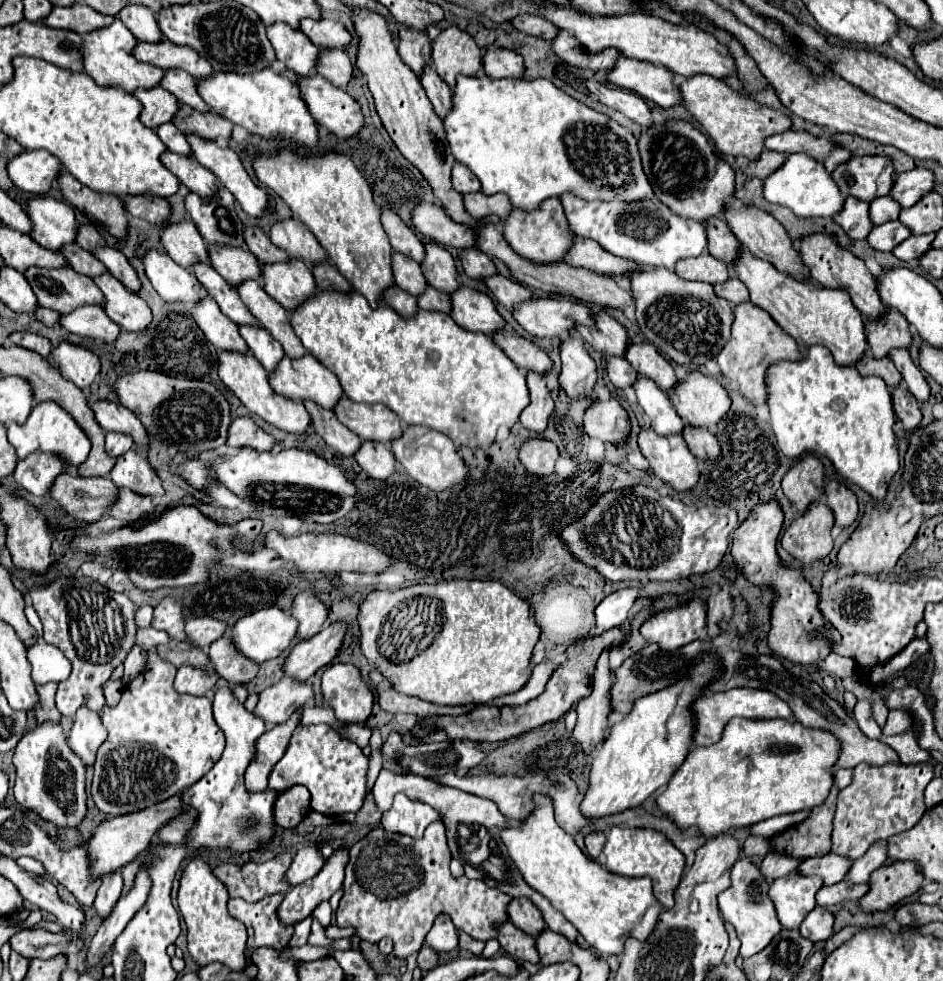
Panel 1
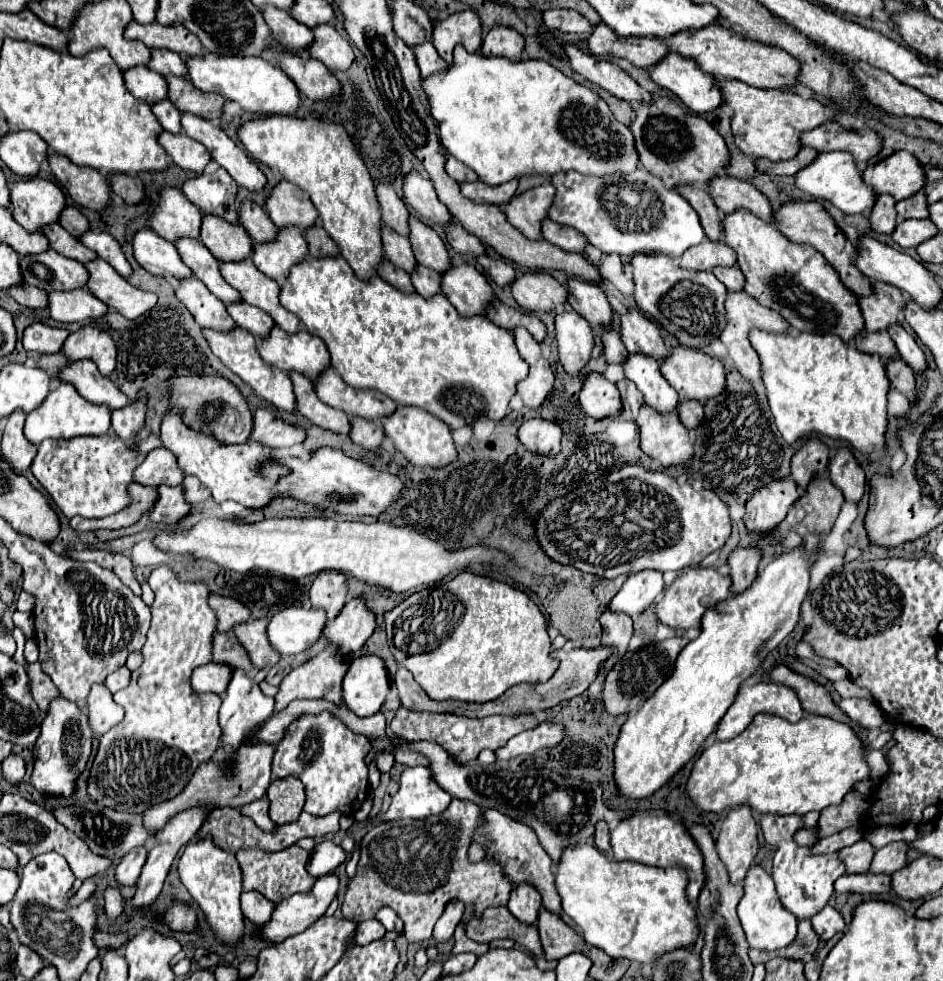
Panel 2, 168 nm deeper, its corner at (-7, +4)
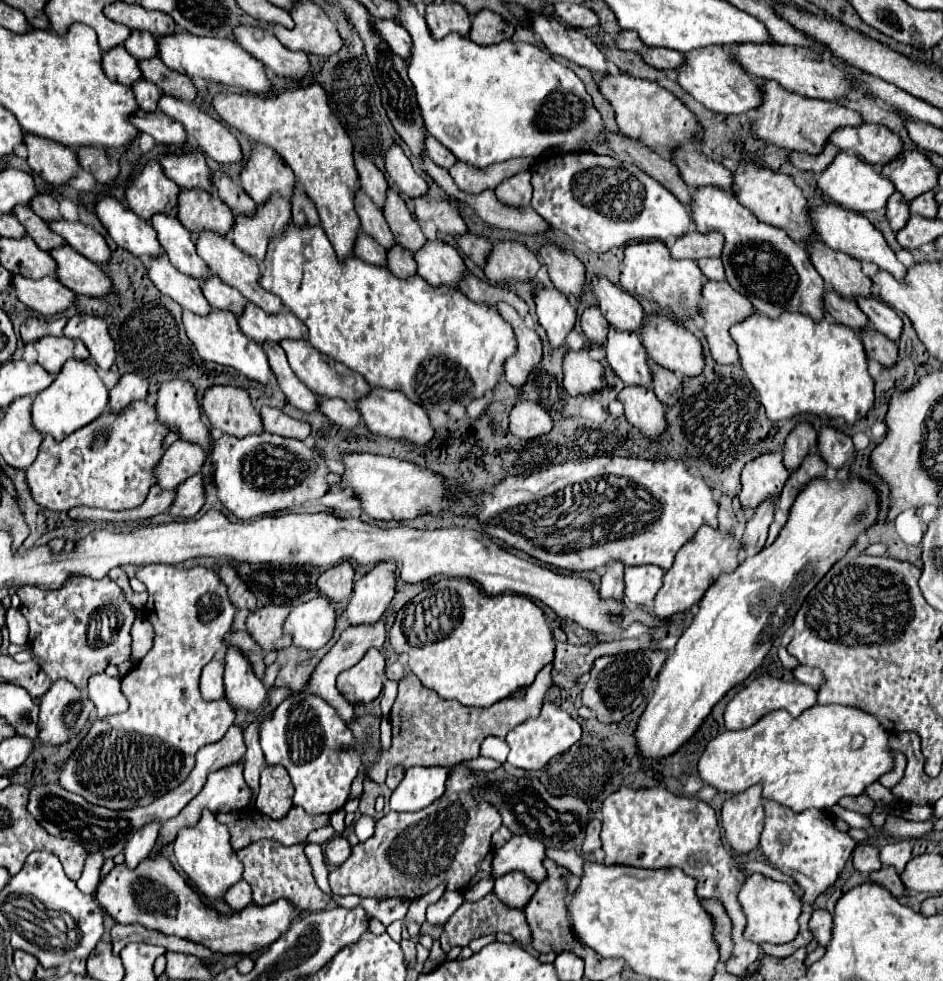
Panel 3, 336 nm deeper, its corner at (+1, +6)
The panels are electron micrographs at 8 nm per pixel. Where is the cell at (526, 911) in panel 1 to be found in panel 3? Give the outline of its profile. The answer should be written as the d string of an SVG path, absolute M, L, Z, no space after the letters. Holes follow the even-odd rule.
M519 870L497 878L493 888L493 892L503 904L519 910L525 908L527 900L535 894L535 890L537 890L537 884L525 872L519 872Z

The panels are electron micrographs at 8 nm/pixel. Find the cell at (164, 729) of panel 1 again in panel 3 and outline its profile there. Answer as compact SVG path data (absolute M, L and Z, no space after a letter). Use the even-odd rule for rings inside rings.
M149 564L137 572L137 578L147 586L149 592L149 602L143 612L149 616L149 622L155 628L155 642L149 654L141 658L139 664L135 664L135 668L123 678L121 688L129 698L129 710L117 716L95 720L87 736L59 770L59 784L65 790L83 796L91 804L111 810L131 810L145 806L151 804L157 796L177 788L193 770L197 750L205 744L221 740L237 718L237 710L227 700L207 702L199 692L201 670L211 662L215 652L225 646L225 636L235 616L227 588L221 584L217 572L205 566L193 566L187 570L165 564Z

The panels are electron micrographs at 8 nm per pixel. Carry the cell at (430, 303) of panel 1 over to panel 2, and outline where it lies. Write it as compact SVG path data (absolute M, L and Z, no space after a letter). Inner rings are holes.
M421 264L417 266L417 272L411 274L411 282L413 282L417 294L421 294L425 298L431 298L441 292L441 276Z

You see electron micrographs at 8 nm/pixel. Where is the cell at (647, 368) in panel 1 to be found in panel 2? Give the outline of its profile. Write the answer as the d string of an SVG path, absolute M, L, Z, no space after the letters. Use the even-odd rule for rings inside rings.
M629 310L621 316L621 340L629 354L645 354L657 362L663 362L669 356L659 328L639 310Z

